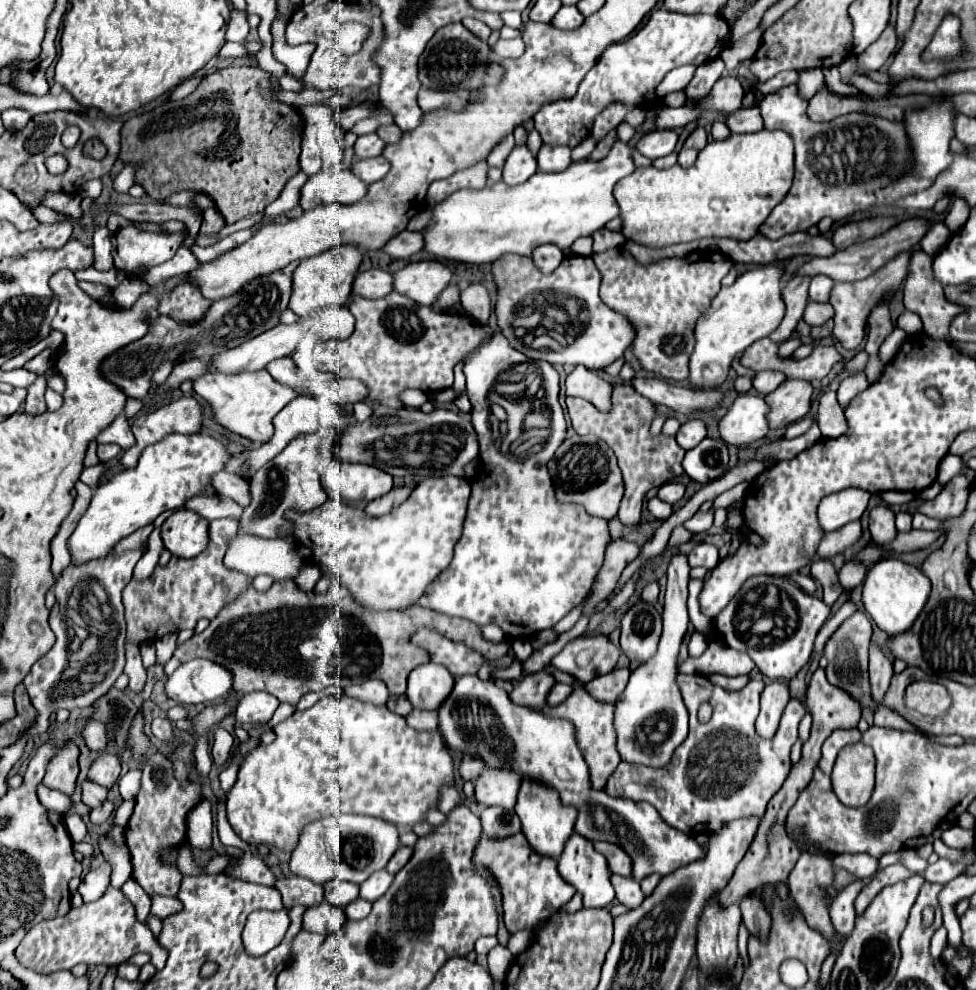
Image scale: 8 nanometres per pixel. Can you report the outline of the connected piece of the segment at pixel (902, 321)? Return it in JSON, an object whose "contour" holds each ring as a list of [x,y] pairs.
{"contour":[[[904,311],[904,313],[898,317],[896,325],[898,325],[900,329],[904,329],[908,335],[910,335],[910,333],[918,333],[918,329],[922,329],[920,317],[918,317],[916,313],[912,313],[912,311]]]}

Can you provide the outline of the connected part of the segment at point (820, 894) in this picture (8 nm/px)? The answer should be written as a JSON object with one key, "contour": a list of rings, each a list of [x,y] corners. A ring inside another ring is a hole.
{"contour":[[[802,853],[796,867],[790,873],[788,885],[790,895],[802,909],[810,927],[822,931],[832,941],[832,921],[828,915],[828,907],[822,901],[826,897],[824,885],[832,885],[832,863],[826,857],[816,857]]]}

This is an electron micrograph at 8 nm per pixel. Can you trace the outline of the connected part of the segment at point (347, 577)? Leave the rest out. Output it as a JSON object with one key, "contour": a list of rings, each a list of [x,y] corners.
{"contour":[[[430,477],[418,483],[418,487],[400,507],[380,517],[372,517],[358,507],[338,503],[334,507],[316,507],[308,513],[298,513],[290,509],[286,511],[286,519],[294,523],[292,535],[296,537],[296,541],[308,541],[312,559],[322,569],[322,573],[330,575],[342,587],[346,587],[354,595],[356,603],[362,603],[362,607],[370,607],[374,611],[408,609],[418,603],[418,599],[426,593],[426,587],[438,577],[438,573],[442,573],[450,565],[454,545],[462,537],[462,523],[466,519],[468,497],[470,483],[466,479]]]}

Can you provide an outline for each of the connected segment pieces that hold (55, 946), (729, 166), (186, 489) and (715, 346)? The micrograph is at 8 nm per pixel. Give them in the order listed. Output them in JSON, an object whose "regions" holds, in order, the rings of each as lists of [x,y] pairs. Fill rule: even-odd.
{"regions":[[[[108,887],[98,901],[70,909],[64,917],[54,917],[34,925],[18,945],[16,957],[28,969],[38,973],[54,973],[60,969],[72,969],[78,963],[118,965],[142,951],[150,953],[151,963],[158,973],[166,963],[166,949],[158,945],[148,927],[136,921],[134,905],[126,899],[126,895],[116,887]]],[[[762,129],[762,131],[756,131],[756,133],[748,133],[748,135],[730,135],[728,139],[722,139],[722,141],[710,141],[698,155],[698,161],[694,163],[694,167],[690,169],[682,169],[680,165],[674,165],[670,169],[656,169],[656,167],[638,167],[632,175],[620,179],[614,187],[614,197],[620,205],[620,211],[622,211],[622,221],[624,221],[624,227],[622,227],[622,235],[630,241],[636,241],[636,243],[642,243],[642,245],[648,245],[648,247],[666,247],[666,245],[674,245],[674,243],[688,243],[688,241],[696,241],[696,239],[702,239],[702,237],[732,237],[732,239],[750,239],[758,233],[758,227],[766,221],[766,217],[772,213],[772,209],[782,203],[782,199],[786,197],[788,189],[792,187],[792,177],[794,177],[794,145],[792,145],[792,137],[784,131],[768,131],[768,129]]],[[[170,433],[166,439],[146,447],[136,467],[124,469],[96,487],[88,511],[68,539],[72,561],[84,563],[106,557],[120,539],[154,523],[164,511],[182,509],[188,499],[204,495],[212,485],[212,475],[224,471],[230,457],[232,453],[220,439],[204,433]]],[[[764,265],[740,275],[734,285],[724,287],[718,299],[712,301],[710,309],[696,323],[696,347],[690,357],[690,383],[702,387],[718,387],[724,383],[730,363],[736,353],[750,347],[754,341],[768,337],[784,315],[780,279],[784,267]]]]}

